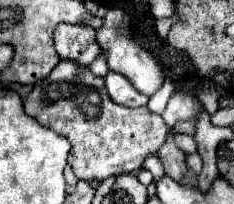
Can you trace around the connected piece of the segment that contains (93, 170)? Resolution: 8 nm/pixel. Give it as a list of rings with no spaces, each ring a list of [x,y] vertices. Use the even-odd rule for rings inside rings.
[[[61,60],[53,72],[23,100],[25,112],[37,116],[37,120],[65,136],[71,142],[69,166],[79,180],[105,180],[109,176],[121,176],[135,172],[143,166],[147,156],[159,156],[161,146],[169,134],[169,126],[159,114],[153,114],[147,106],[123,108],[115,104],[105,84],[83,84],[83,76],[89,66],[71,64]]]

